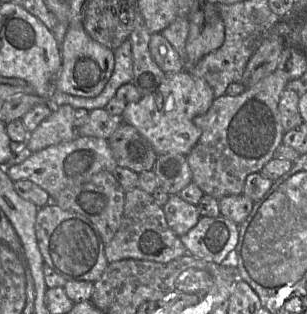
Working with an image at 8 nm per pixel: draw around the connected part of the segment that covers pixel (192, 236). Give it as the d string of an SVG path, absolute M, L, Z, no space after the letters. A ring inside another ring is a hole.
M223 216L202 217L197 224L180 241L186 247L188 255L215 264L222 264L232 251L235 251L239 239L238 225Z

